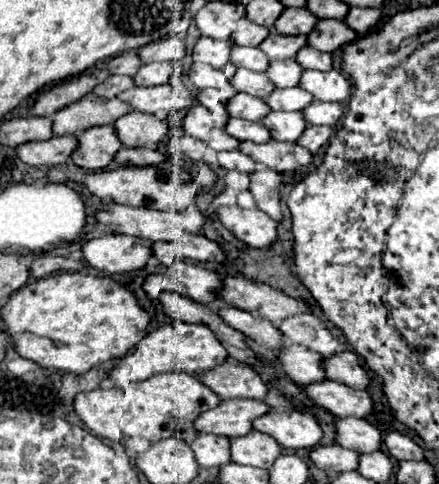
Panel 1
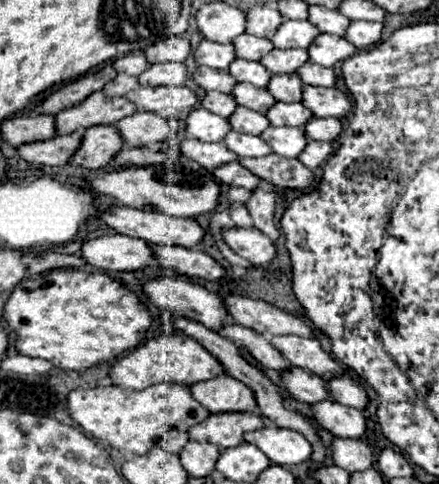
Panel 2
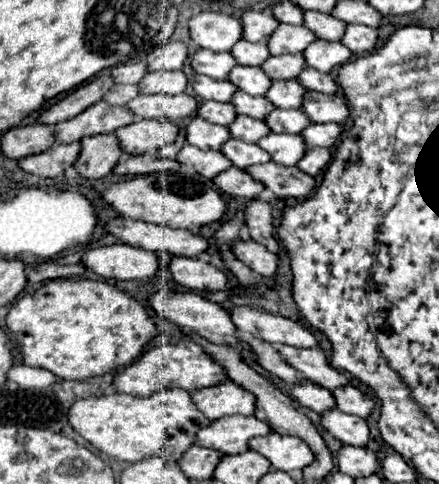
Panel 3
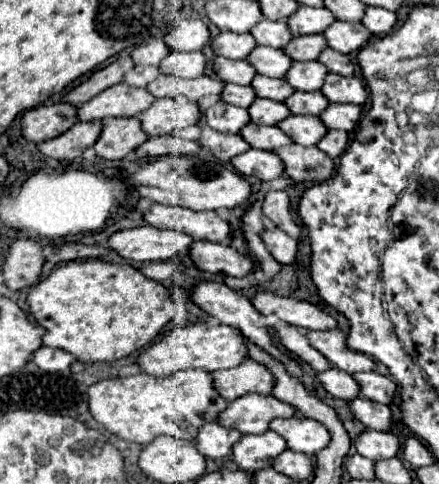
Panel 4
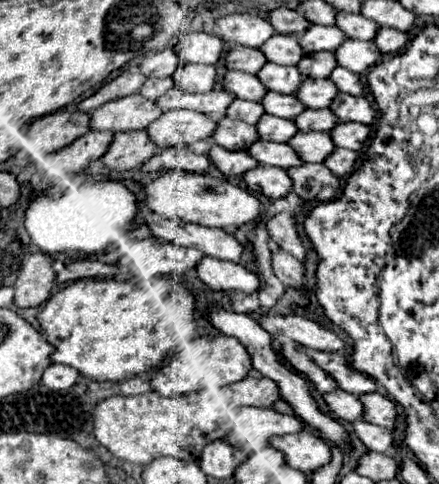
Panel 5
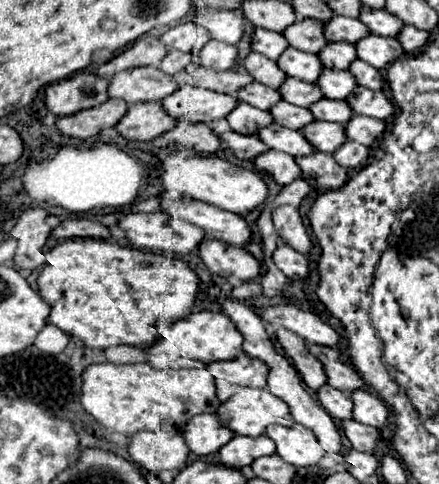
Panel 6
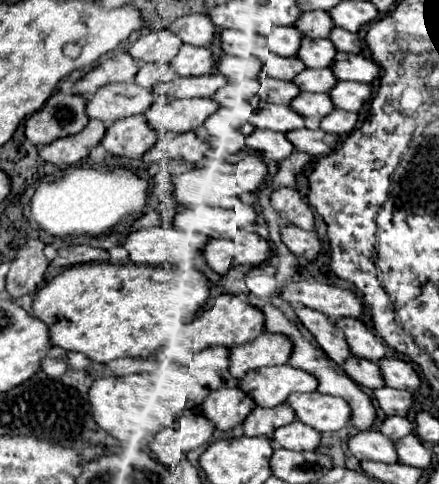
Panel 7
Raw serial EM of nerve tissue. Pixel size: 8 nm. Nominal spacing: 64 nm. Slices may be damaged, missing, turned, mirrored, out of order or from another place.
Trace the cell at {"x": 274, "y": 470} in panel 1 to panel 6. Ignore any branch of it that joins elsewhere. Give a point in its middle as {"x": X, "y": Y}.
{"x": 274, "y": 470}

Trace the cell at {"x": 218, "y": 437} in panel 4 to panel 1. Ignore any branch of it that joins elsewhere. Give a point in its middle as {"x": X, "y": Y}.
{"x": 209, "y": 451}

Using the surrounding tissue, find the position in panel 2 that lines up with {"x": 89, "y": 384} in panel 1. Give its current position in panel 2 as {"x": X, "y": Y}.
{"x": 79, "y": 384}

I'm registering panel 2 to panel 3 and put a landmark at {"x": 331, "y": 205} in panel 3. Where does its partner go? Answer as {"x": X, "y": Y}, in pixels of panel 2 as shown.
{"x": 337, "y": 198}

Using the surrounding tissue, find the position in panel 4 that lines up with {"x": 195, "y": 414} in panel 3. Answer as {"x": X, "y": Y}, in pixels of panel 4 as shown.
{"x": 209, "y": 397}

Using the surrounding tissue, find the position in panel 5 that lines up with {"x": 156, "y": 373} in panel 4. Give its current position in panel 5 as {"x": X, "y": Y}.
{"x": 158, "y": 395}

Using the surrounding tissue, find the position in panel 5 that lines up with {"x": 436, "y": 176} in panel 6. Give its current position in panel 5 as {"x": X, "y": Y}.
{"x": 433, "y": 175}

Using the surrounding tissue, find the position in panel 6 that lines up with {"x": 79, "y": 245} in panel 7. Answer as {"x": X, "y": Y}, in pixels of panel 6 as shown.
{"x": 87, "y": 219}

